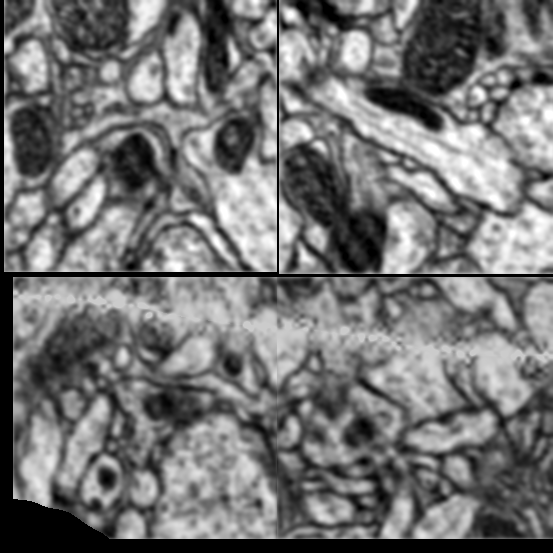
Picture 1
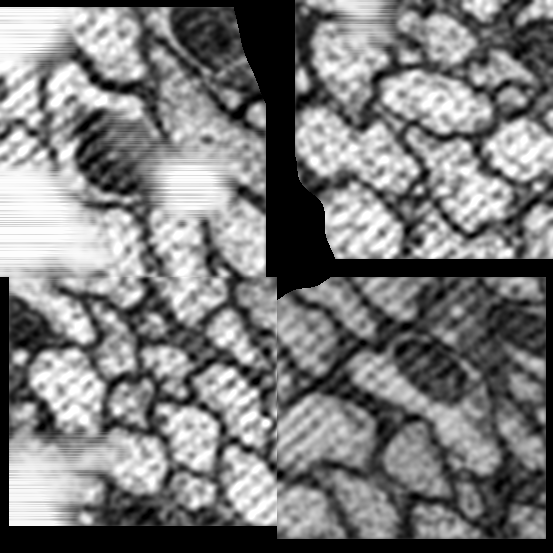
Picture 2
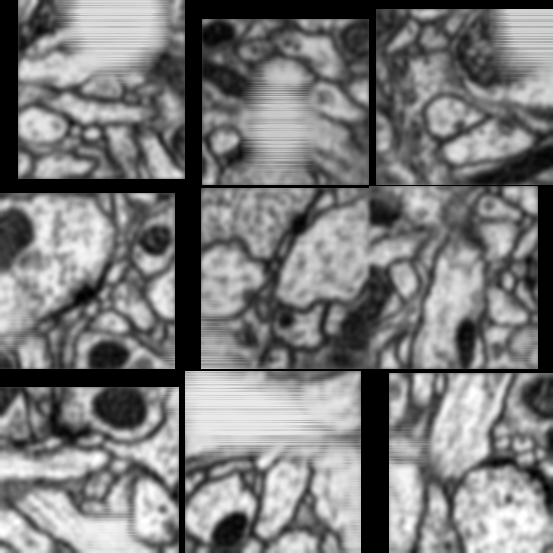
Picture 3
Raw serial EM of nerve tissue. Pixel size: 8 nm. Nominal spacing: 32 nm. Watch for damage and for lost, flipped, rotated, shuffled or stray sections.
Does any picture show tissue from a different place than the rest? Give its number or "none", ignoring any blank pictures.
2

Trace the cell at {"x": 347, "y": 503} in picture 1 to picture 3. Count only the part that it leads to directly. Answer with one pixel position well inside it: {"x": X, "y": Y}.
{"x": 35, "y": 359}

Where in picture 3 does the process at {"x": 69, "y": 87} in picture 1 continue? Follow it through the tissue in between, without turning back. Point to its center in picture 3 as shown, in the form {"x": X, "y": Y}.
{"x": 432, "y": 39}

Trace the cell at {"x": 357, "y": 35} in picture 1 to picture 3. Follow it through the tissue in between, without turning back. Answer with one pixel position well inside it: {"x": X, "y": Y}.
{"x": 503, "y": 308}

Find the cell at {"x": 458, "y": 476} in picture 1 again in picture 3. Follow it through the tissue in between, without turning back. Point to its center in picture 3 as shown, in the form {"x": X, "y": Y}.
{"x": 119, "y": 500}

